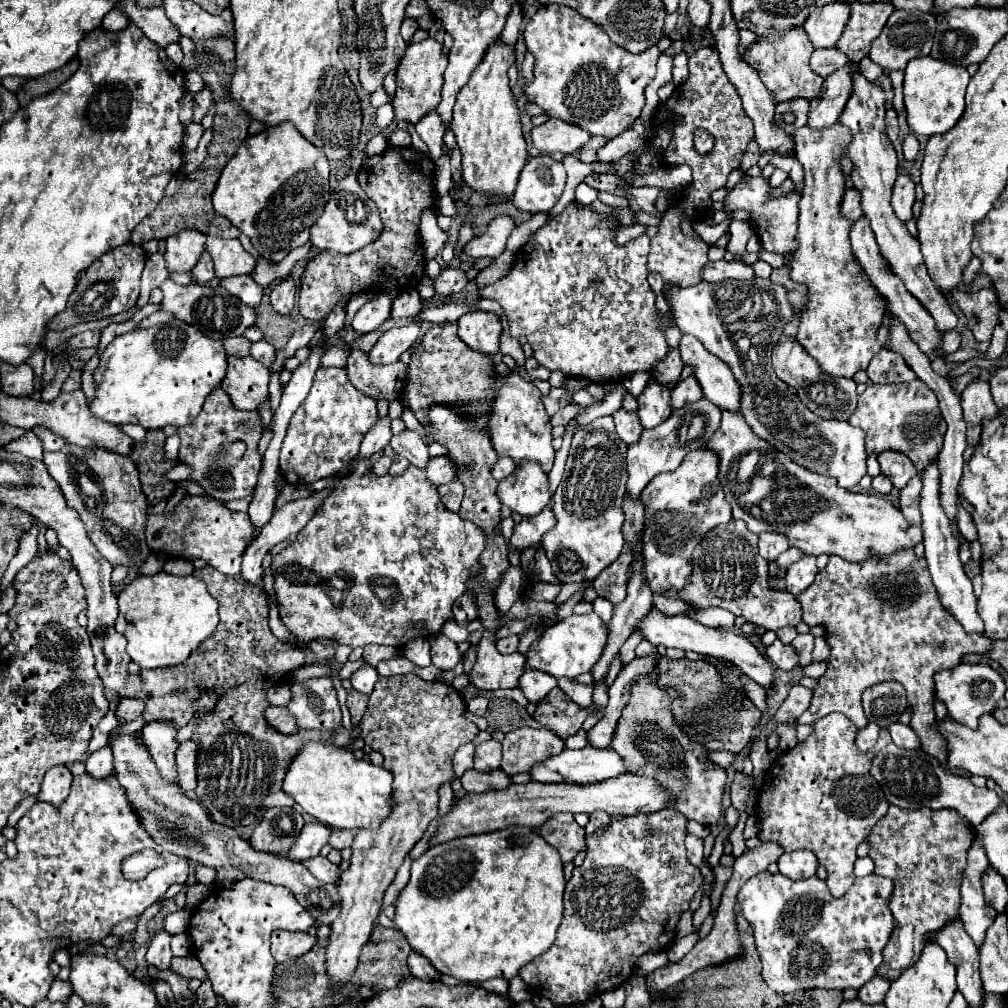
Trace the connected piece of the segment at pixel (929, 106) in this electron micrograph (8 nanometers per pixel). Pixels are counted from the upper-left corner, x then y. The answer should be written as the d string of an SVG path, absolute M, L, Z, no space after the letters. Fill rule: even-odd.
M930 55L916 57L904 71L904 105L908 111L908 125L916 135L936 135L950 131L964 113L964 93L968 87L968 71L964 67L948 65Z

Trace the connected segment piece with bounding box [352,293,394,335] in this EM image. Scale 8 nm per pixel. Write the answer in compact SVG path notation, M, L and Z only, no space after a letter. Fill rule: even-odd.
M378 293L374 299L370 299L352 319L352 329L358 331L360 335L370 333L378 329L388 317L392 309L392 297L388 293Z

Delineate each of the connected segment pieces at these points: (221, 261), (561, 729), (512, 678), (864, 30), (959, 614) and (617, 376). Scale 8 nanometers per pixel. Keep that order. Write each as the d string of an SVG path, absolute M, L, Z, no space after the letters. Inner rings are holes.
M208 237L206 251L212 253L216 277L232 277L232 275L250 275L256 267L256 259L244 251L238 239L222 239Z
M556 687L538 703L534 719L542 727L554 731L560 739L568 739L578 729L582 729L582 723L594 709L594 705L590 705L590 709L578 707L560 687Z
M494 631L484 633L478 645L478 661L470 675L470 683L478 689L514 689L526 669L526 657L522 653L500 655L492 641Z
M852 3L852 17L838 39L836 47L852 61L858 63L862 57L868 55L870 43L880 35L882 27L886 25L888 17L892 15L892 3Z
M932 463L928 469L922 471L922 529L924 529L924 547L926 547L926 561L928 561L928 571L932 575L932 581L936 585L940 603L944 609L948 609L956 621L964 627L966 633L984 633L984 621L980 619L976 611L976 595L972 591L972 581L966 577L962 563L958 559L958 531L952 523L948 523L948 517L944 509L940 507L940 473L938 465Z
M572 203L530 237L516 253L514 267L506 277L478 289L478 297L494 299L502 305L512 337L526 337L534 349L534 359L550 371L562 371L564 377L590 379L592 383L622 381L630 373L648 371L654 357L668 351L660 329L662 315L656 309L656 293L646 279L650 239L640 235L626 245L618 245L614 227L618 227L614 217Z

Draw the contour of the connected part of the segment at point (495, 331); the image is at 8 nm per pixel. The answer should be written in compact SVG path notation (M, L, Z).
M470 311L458 319L458 337L474 351L500 353L502 323L500 317L486 311Z

